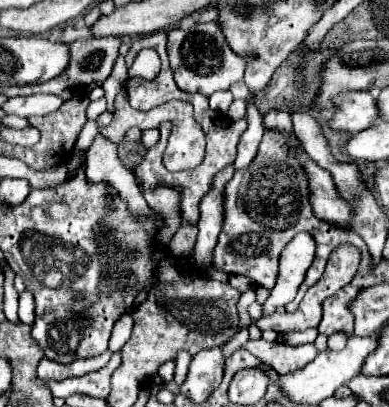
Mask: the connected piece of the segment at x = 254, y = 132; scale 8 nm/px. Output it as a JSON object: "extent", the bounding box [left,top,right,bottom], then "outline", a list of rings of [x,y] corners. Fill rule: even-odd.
{"extent":[234,105,264,169],"outline":[[[248,105],[248,129],[244,131],[244,135],[238,143],[238,157],[234,161],[234,169],[244,169],[252,163],[254,155],[258,153],[258,145],[260,145],[262,135],[264,135],[262,115],[256,111],[254,105]]]}

